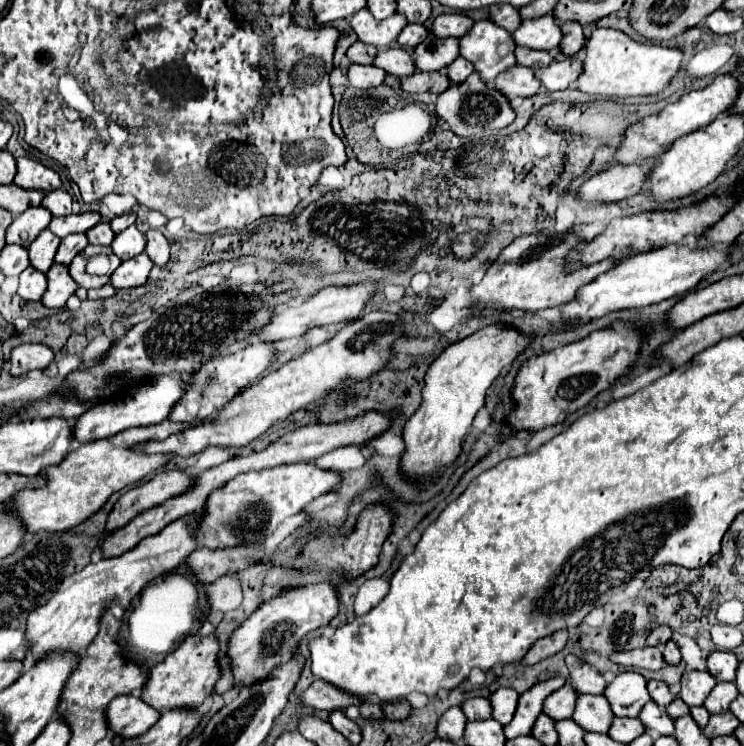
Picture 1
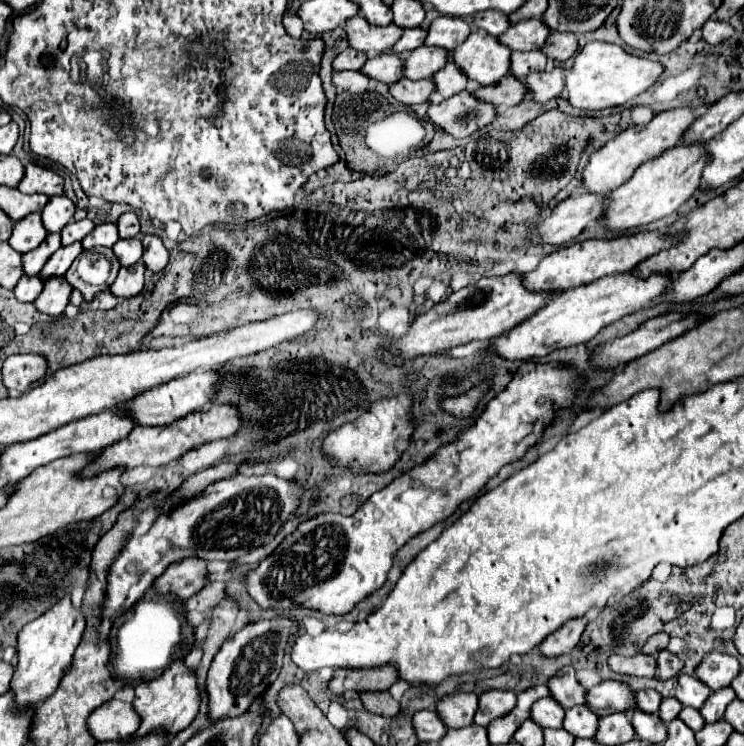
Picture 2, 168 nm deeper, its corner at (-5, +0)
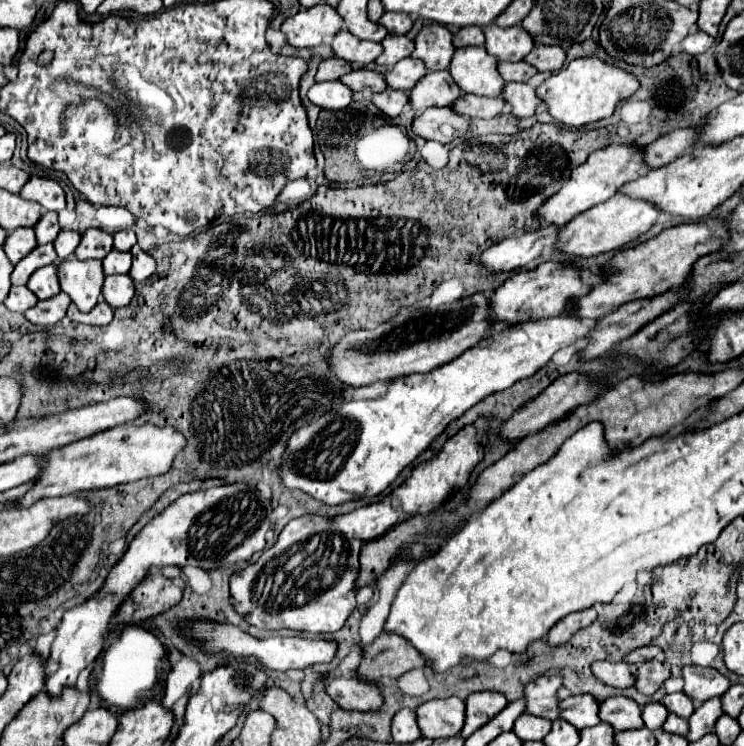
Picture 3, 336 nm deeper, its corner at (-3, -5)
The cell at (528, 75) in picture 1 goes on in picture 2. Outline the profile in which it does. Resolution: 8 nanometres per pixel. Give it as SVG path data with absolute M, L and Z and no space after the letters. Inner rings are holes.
M507 74L497 84L479 88L477 92L473 92L473 96L477 100L489 102L489 104L493 104L497 108L499 106L509 108L509 106L517 106L527 94L525 94L525 84L521 80L517 80L517 78L511 78L511 74Z

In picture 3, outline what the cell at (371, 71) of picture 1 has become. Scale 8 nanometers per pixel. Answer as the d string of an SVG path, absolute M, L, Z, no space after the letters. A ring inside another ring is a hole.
M327 81L315 83L309 89L307 97L323 109L343 109L353 101L353 91L341 81Z

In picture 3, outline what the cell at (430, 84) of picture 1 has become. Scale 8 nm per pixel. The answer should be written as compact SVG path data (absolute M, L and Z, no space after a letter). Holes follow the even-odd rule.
M387 89L383 93L373 95L373 103L387 115L387 117L397 117L401 113L401 109L405 109L409 105L407 99L407 91L395 91L395 89Z

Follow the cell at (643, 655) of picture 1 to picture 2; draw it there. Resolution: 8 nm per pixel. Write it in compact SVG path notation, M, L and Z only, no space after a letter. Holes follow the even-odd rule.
M613 654L609 658L609 668L617 674L629 674L629 676L655 676L657 670L657 662L653 656L647 654L635 654L635 656L619 656Z

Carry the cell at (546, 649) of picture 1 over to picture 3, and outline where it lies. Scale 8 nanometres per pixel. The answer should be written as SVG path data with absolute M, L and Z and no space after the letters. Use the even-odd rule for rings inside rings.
M593 607L587 609L587 611L579 611L579 613L575 613L575 615L567 615L567 619L561 619L561 621L557 623L557 627L553 627L553 631L549 631L549 635L547 635L549 647L567 645L567 643L571 641L571 637L573 637L579 629L591 625L591 623L595 621L595 617L597 617L597 613L595 613Z

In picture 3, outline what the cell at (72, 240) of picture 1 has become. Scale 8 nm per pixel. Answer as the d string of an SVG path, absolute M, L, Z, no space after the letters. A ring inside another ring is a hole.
M51 263L51 265L41 267L39 271L35 271L35 275L31 275L27 287L31 291L35 291L35 295L39 299L49 299L49 297L53 297L53 295L59 293L59 279L55 275L55 267L57 265L59 263L55 263L55 265Z

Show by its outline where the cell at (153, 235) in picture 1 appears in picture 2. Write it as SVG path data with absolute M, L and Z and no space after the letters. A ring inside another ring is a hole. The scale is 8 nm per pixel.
M149 234L149 236L141 238L141 244L143 244L143 264L145 264L145 268L151 270L151 272L161 272L167 266L167 260L169 260L169 252L163 246L161 238L155 236L155 234Z

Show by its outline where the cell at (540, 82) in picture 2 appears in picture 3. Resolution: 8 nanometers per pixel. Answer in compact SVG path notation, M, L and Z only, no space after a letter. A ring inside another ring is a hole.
M507 83L501 97L511 105L515 117L533 117L535 109L543 105L543 99L535 95L535 87L529 83Z

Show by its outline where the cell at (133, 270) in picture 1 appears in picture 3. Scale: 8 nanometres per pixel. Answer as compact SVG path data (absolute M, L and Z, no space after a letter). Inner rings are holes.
M107 275L103 283L103 299L111 307L125 307L135 297L135 285L129 275Z

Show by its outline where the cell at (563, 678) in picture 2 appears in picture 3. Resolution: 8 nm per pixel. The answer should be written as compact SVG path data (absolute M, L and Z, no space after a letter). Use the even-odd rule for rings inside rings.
M561 675L551 677L537 677L535 681L527 683L525 699L527 699L527 713L545 717L545 719L559 719L559 689L563 687Z

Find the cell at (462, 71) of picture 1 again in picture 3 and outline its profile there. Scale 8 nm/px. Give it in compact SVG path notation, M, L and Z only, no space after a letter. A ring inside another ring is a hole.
M435 71L427 73L409 93L413 109L417 113L425 111L427 107L445 107L451 105L461 95L455 81L451 81L449 71Z

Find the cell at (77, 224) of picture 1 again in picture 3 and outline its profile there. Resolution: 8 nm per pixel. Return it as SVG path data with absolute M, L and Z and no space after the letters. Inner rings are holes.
M61 231L53 241L59 259L71 259L79 243L81 243L81 233L77 231Z

